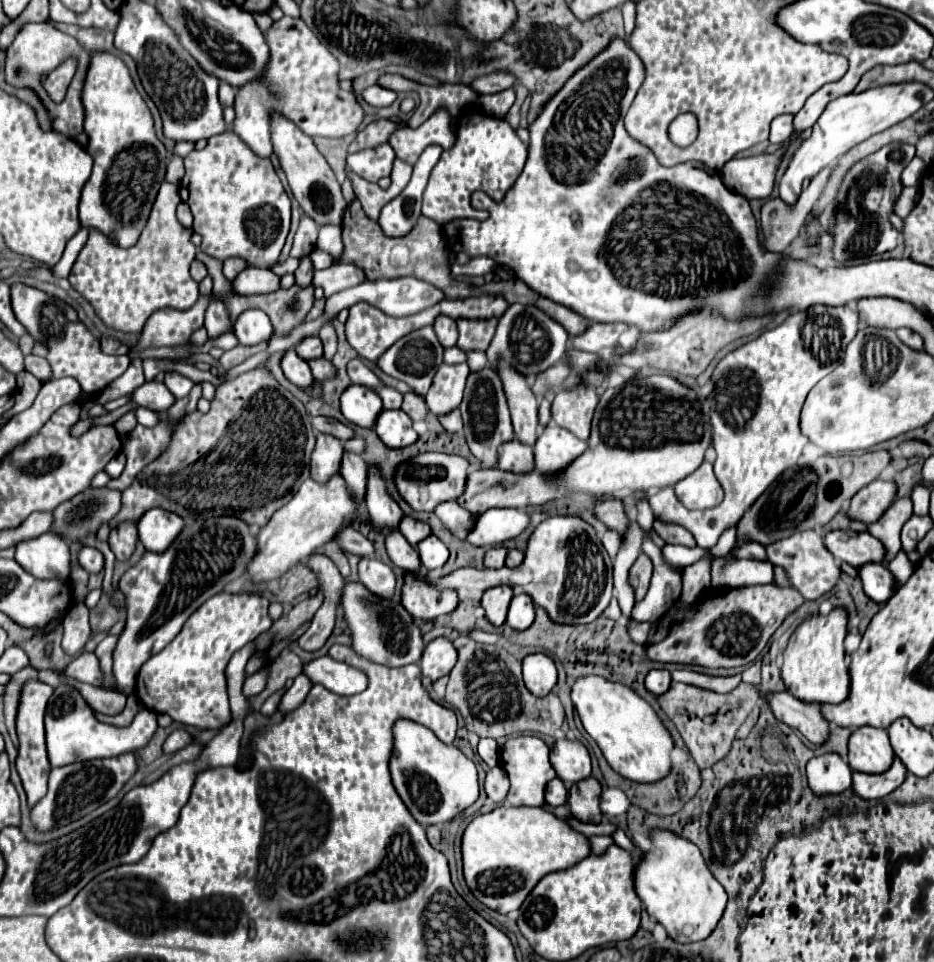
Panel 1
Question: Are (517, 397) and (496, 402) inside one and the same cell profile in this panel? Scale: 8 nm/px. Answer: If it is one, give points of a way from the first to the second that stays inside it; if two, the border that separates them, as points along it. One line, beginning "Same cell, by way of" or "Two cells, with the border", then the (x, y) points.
Two cells, with the border (499, 373), (500, 378), (502, 379), (503, 389), (510, 409), (515, 439)

